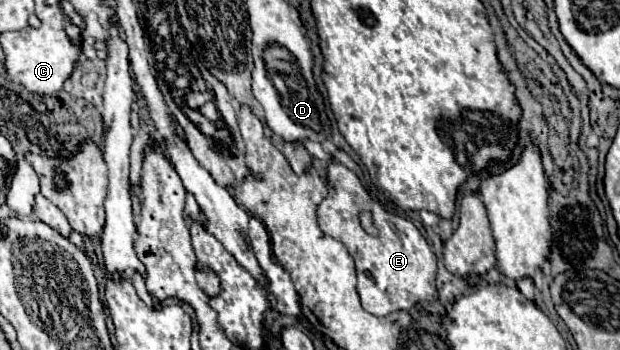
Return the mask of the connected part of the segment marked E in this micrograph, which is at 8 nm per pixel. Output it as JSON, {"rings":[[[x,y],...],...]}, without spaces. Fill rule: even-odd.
{"rings":[[[330,162],[328,169],[328,195],[318,205],[318,225],[320,229],[346,245],[348,253],[356,261],[358,275],[358,295],[362,307],[372,315],[388,315],[400,309],[410,309],[418,301],[432,301],[438,297],[430,281],[436,277],[436,255],[430,245],[416,229],[416,225],[400,215],[388,213],[374,201],[362,187],[360,179],[344,165]],[[360,213],[372,213],[372,223],[378,235],[364,231],[360,223]]]}

